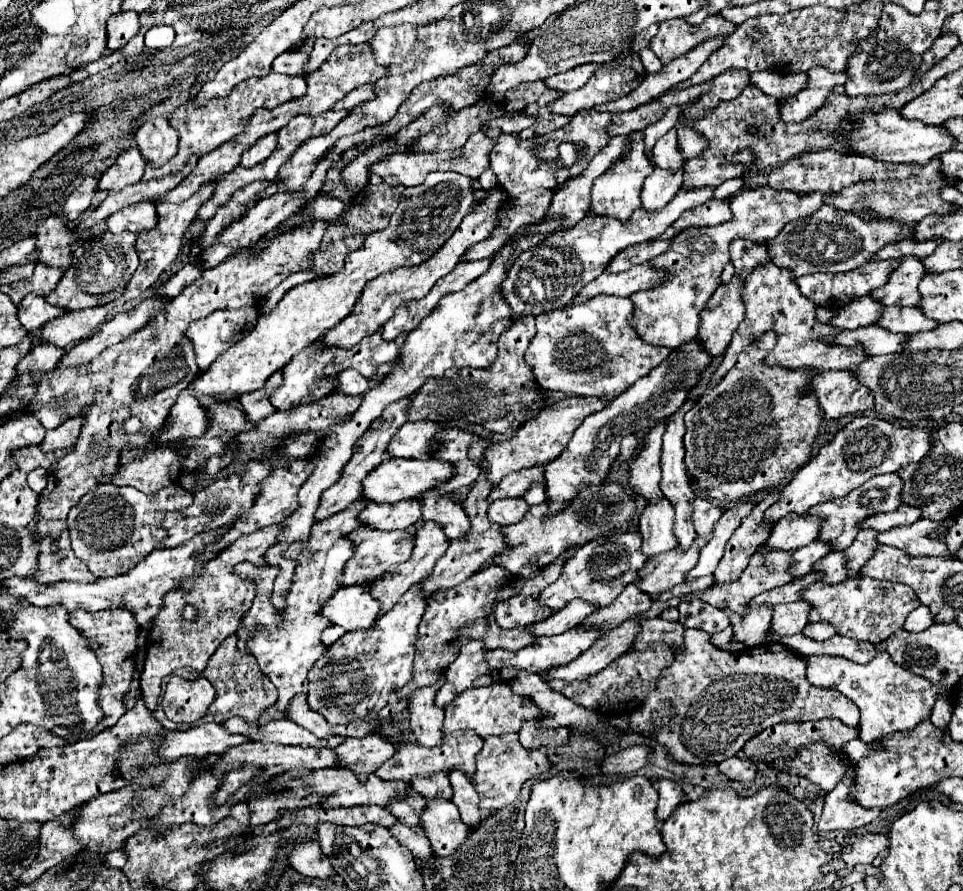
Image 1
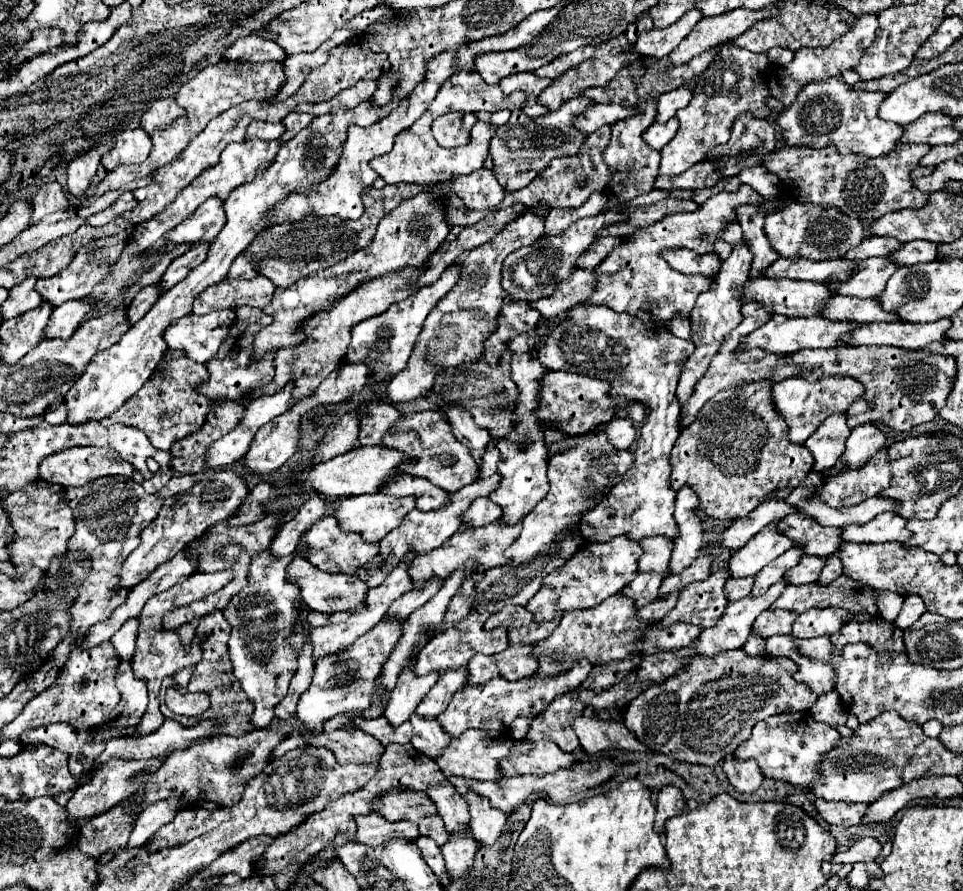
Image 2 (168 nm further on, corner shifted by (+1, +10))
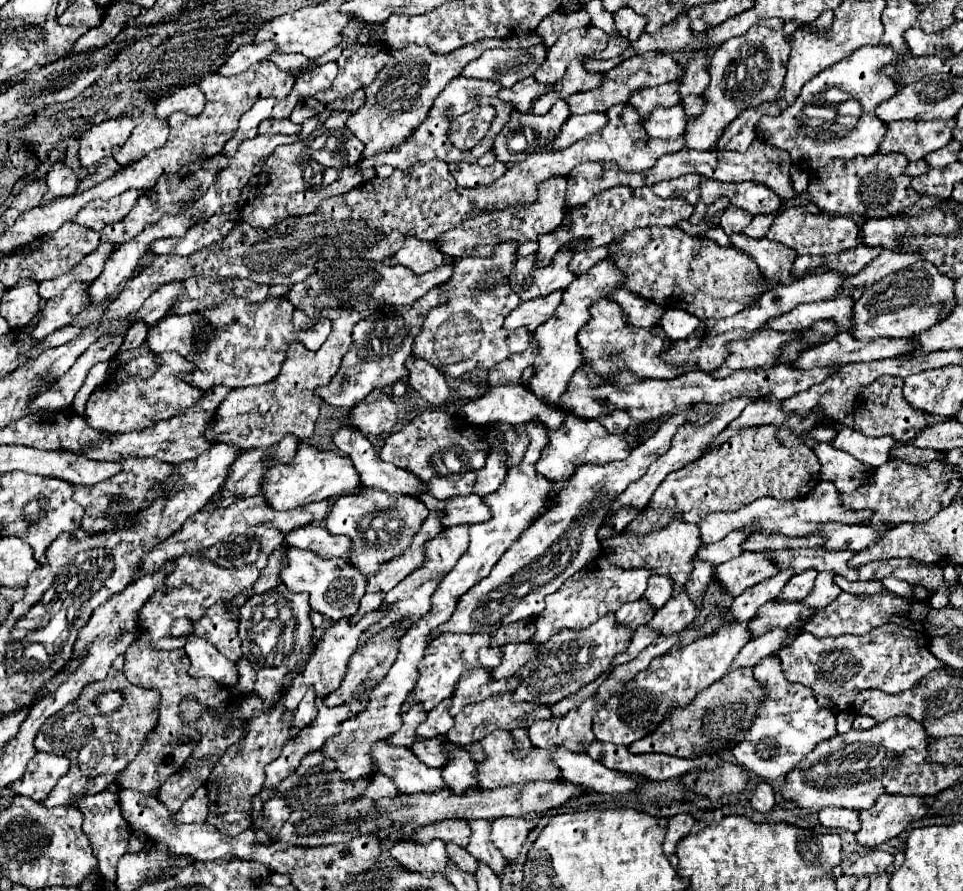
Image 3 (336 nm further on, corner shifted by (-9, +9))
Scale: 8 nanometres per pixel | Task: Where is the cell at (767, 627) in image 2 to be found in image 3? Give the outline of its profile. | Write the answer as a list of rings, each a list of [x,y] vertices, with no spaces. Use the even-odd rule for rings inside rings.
[[[776,629],[776,631],[768,631],[764,633],[760,639],[752,639],[750,643],[746,643],[742,647],[742,651],[736,655],[736,659],[732,661],[728,671],[736,671],[742,667],[754,667],[758,665],[762,659],[770,657],[788,637],[786,629]]]

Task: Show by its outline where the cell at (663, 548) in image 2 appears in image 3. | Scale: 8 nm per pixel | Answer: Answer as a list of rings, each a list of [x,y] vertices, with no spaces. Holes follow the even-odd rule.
[[[652,573],[650,581],[648,581],[648,589],[642,599],[646,599],[658,611],[670,599],[670,593],[672,593],[672,579]]]

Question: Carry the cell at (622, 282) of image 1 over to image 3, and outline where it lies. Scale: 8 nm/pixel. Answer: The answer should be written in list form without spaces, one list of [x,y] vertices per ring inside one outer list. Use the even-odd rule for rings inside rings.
[[[554,291],[548,297],[532,299],[526,303],[520,303],[504,321],[504,329],[516,331],[518,327],[526,327],[528,333],[534,333],[538,325],[548,321],[552,317],[552,311],[560,305],[562,291]]]

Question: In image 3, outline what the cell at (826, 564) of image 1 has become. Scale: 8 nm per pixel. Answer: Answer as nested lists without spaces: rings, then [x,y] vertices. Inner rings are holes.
[[[806,571],[804,575],[794,575],[786,587],[782,589],[782,593],[776,597],[778,603],[794,603],[794,601],[802,601],[814,587],[814,579],[816,579],[816,571]]]

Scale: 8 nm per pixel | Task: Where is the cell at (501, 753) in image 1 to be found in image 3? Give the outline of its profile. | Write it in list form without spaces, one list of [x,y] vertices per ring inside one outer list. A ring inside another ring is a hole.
[[[554,749],[552,757],[554,757],[554,763],[560,767],[566,781],[582,785],[588,791],[626,793],[626,791],[638,791],[640,789],[636,779],[632,779],[626,773],[612,771],[612,769],[604,767],[602,763],[592,761],[592,757],[586,753],[572,755],[570,751]]]

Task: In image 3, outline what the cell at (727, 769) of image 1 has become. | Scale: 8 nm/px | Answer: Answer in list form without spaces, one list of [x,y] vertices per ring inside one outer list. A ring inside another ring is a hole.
[[[758,783],[758,787],[752,791],[752,799],[750,799],[752,807],[760,813],[768,813],[774,809],[776,801],[774,801],[774,791],[770,785],[766,783]]]

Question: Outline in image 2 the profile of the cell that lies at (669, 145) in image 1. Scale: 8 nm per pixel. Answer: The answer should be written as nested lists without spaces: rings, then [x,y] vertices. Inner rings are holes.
[[[670,118],[670,120],[664,122],[664,124],[656,124],[656,122],[654,122],[654,124],[646,130],[646,134],[642,134],[642,138],[644,138],[644,142],[646,142],[650,148],[660,150],[662,146],[666,146],[666,144],[674,138],[676,130],[678,130],[678,120],[676,120],[676,118]]]

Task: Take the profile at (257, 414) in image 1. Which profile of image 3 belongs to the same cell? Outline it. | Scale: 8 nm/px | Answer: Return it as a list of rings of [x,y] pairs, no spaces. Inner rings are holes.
[[[268,295],[260,303],[252,303],[244,297],[228,299],[216,307],[198,311],[202,319],[212,325],[212,337],[208,343],[198,343],[186,357],[194,367],[182,371],[180,377],[200,391],[208,391],[214,385],[226,385],[230,389],[262,385],[272,381],[286,359],[290,343],[302,343],[307,349],[317,351],[330,333],[330,319],[318,321],[312,329],[296,329],[292,325],[294,307],[284,297]]]

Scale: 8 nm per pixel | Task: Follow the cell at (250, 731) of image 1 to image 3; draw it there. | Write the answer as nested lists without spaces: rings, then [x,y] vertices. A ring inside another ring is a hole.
[[[386,741],[374,743],[372,751],[376,769],[394,779],[402,793],[436,793],[448,789],[440,771],[420,763],[412,751],[404,747],[392,747]]]

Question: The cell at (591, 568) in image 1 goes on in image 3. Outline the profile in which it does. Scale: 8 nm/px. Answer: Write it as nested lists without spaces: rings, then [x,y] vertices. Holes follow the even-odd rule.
[[[600,561],[594,565],[590,579],[590,567],[584,567],[584,571],[576,571],[560,591],[548,595],[546,599],[546,609],[542,615],[536,619],[536,633],[532,637],[532,643],[546,643],[552,635],[560,633],[562,629],[584,629],[596,623],[600,617],[608,613],[616,613],[624,603],[636,601],[644,595],[648,587],[648,577],[650,571],[636,569],[636,571],[624,571],[622,567],[612,567],[612,565],[600,565]]]

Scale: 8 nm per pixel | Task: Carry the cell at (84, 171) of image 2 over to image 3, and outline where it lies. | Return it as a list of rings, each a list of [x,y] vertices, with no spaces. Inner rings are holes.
[[[118,115],[92,125],[80,137],[80,163],[92,167],[100,163],[104,155],[112,155],[114,147],[122,147],[134,129],[134,121],[128,115]]]

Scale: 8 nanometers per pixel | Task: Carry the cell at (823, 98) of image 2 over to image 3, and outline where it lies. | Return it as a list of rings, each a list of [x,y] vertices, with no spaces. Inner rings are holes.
[[[892,45],[862,47],[848,59],[810,79],[802,87],[798,99],[780,115],[762,117],[756,125],[756,135],[772,147],[788,151],[792,163],[808,169],[820,169],[832,159],[854,159],[858,155],[870,157],[876,153],[886,131],[886,123],[874,115],[874,109],[896,93],[894,79],[884,75],[882,69],[894,63],[896,55]]]

